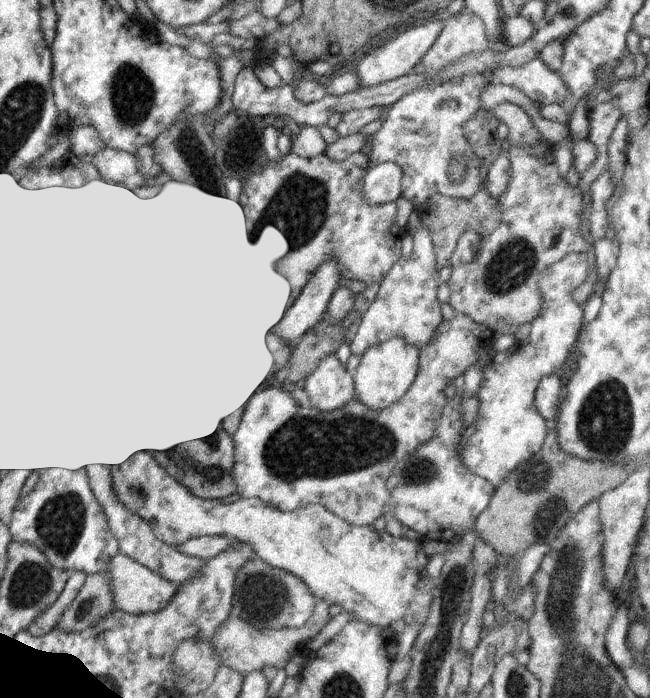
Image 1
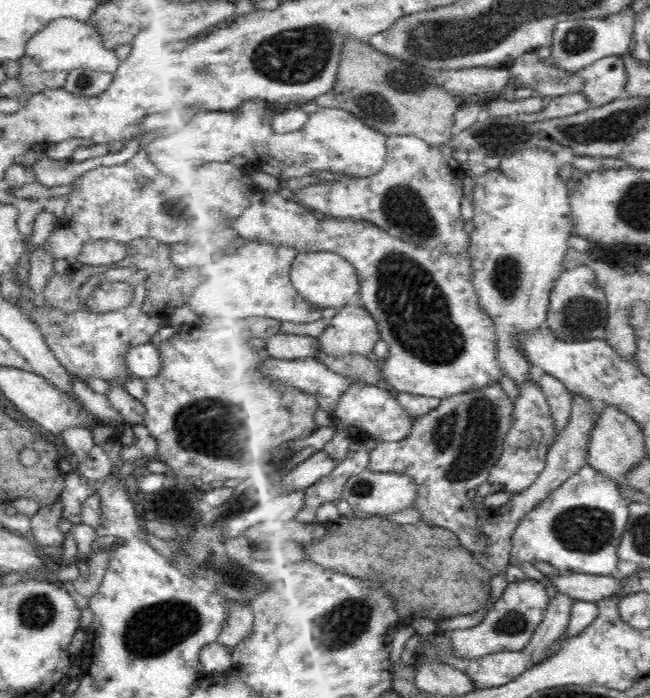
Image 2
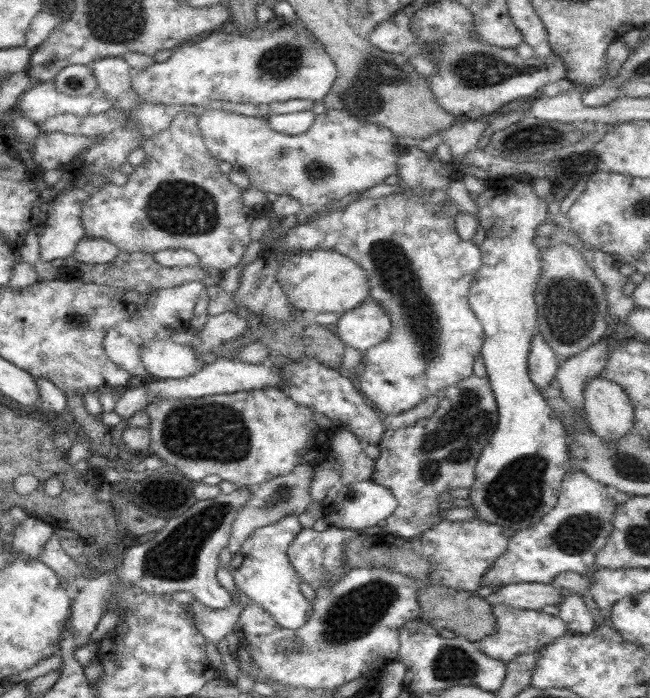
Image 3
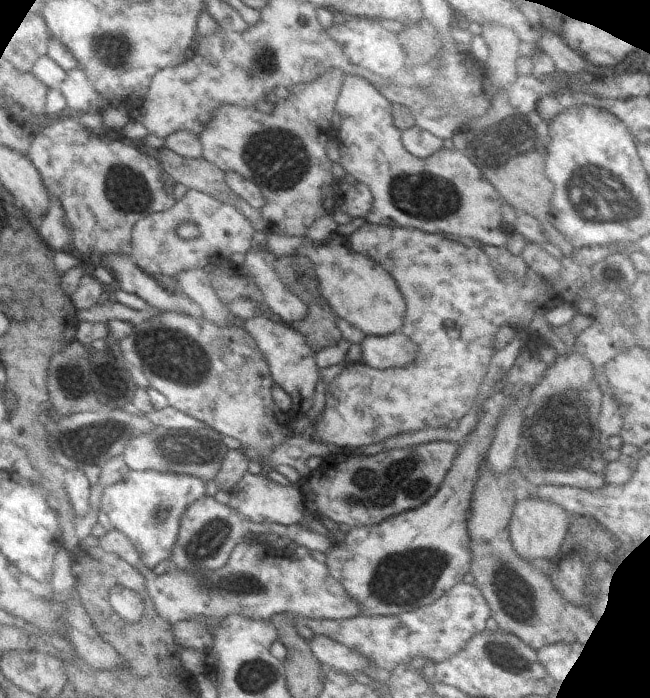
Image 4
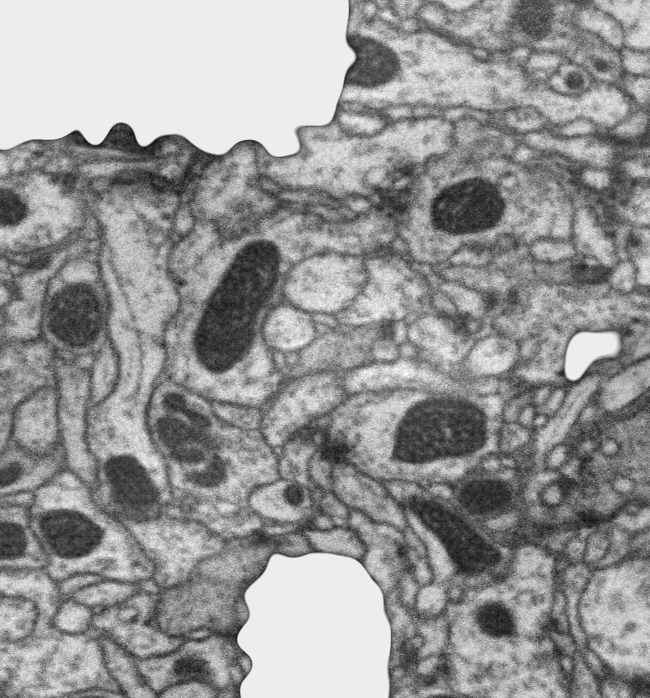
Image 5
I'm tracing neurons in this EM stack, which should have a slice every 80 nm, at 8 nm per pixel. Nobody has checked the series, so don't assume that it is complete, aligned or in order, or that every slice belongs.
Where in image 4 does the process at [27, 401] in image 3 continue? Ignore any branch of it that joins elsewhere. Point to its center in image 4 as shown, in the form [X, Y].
[17, 174]

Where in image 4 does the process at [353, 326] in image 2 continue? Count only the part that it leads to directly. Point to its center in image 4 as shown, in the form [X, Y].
[396, 350]

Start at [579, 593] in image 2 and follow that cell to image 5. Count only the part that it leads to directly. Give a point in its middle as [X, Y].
[108, 594]

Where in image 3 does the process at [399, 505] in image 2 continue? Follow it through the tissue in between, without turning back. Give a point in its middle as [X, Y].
[358, 506]

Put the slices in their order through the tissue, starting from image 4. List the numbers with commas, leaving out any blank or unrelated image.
4, 3, 5, 1, 2

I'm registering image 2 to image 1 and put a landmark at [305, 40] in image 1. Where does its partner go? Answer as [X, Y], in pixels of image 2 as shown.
[45, 484]

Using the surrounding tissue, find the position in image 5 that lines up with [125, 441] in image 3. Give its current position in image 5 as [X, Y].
[524, 441]

